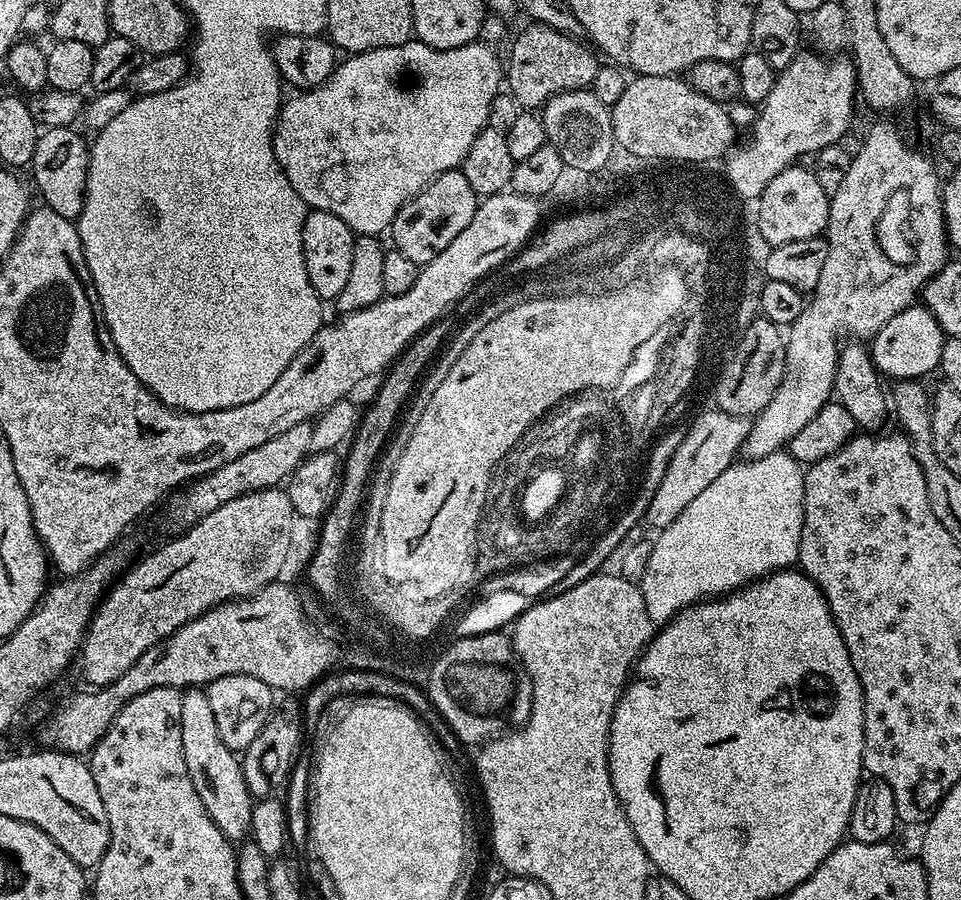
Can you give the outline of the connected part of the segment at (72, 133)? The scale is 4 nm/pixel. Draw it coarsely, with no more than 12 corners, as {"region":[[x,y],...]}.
{"region":[[44,128],[30,173],[43,203],[75,222],[86,194],[89,141]]}

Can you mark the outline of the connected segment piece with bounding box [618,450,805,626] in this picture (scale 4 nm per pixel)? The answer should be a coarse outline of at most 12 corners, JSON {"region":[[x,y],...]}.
{"region":[[805,469],[718,474],[623,549],[653,625],[799,561]]}

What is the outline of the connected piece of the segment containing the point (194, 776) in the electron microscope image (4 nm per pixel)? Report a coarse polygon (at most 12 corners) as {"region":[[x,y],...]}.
{"region":[[203,687],[185,688],[182,758],[228,840],[251,833],[241,757]]}

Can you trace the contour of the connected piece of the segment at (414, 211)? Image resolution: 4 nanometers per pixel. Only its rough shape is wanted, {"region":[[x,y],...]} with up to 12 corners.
{"region":[[442,173],[398,210],[395,251],[429,264],[466,230],[478,197]]}

